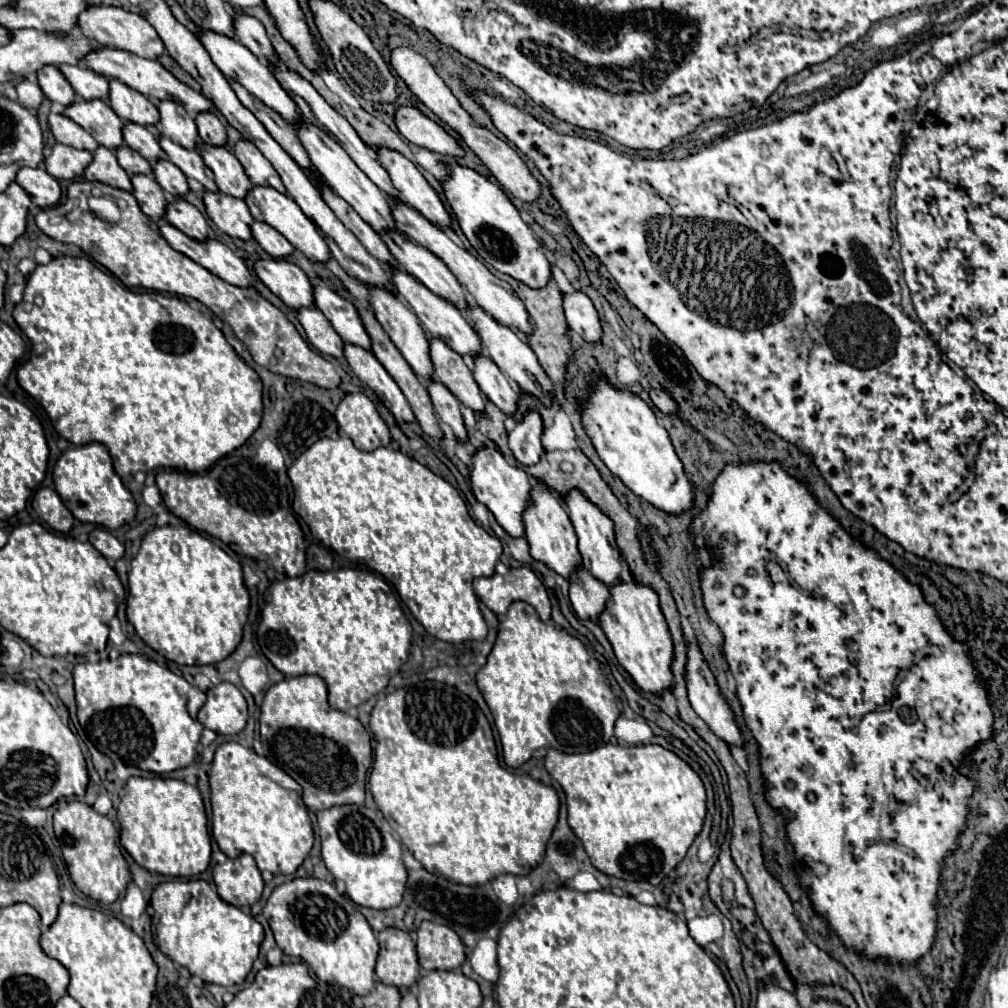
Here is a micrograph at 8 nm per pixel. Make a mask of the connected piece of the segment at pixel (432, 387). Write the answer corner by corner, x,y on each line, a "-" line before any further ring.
436,380
428,384
428,394
432,398
432,404
434,404
434,410
438,412
438,416
452,428
454,436
460,442
466,442
468,432
466,432
466,426
464,426
464,420
462,420
460,402
448,392
448,388
444,388
444,384
440,384

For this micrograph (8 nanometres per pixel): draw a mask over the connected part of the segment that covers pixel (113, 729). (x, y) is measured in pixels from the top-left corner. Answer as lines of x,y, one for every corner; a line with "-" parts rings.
122,654
118,660
102,660
96,664
86,662
74,668
78,722
86,730
90,742
102,754
106,754
108,758
116,754
124,764
138,766
140,770
154,772
154,774
168,774
178,768
190,766
196,760
196,748
204,728
196,720
196,714
204,704
206,694
192,688
184,678
180,678
182,672
175,662
167,661
167,665
175,674
140,654

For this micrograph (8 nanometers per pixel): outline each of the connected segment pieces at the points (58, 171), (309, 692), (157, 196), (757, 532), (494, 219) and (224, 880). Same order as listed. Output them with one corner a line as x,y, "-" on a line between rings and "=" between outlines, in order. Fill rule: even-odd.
56,144
52,148
52,154
46,158
46,170
54,178
80,180
84,174
84,168
90,162
92,162
92,152
78,150
66,144
=
320,676
284,678
270,686
260,706
260,736
270,762
302,786
302,798
310,810
364,804
366,772
372,764
370,736
358,718
328,706
=
132,176
132,184
134,184
134,198
138,200
138,206
142,208
142,212
150,218
164,218
164,208
168,206
166,198
164,198
164,190
160,188
160,184
156,184
154,176
=
776,462
726,466
714,482
706,510
700,516
696,516
692,524
692,534
696,536
698,546
704,544
712,546
716,554
720,554
718,562
702,572
704,606
708,610
708,616
718,624
718,628
724,634
724,658
728,666
732,666
732,676
738,684
736,694
742,704
746,724
760,744
762,774
768,784
766,798
772,806
794,812
794,818
790,818
788,822
788,838
796,850
796,866
800,882
810,888
814,908
820,914
826,914
832,930
840,936
840,940
846,946
850,944
870,958
884,956
892,962
920,960
932,948
936,936
934,904
940,878
940,862
948,854
952,854
950,852
952,848
956,848
956,836
964,828
968,814
966,802
968,796
974,792
974,782
958,774
954,768
960,764
962,756
968,754
980,740
988,740
992,736
994,714
986,698
986,686
978,680
978,672
974,668
974,662
970,660
968,648
960,642
954,642
946,634
946,630
942,630
942,622
938,620
934,608
926,604
922,592
916,586
910,586
910,582
894,566
878,558
874,550
866,550
848,532
844,532
842,526
816,502
816,498
808,492
808,488
796,478
788,476
-
772,556
776,556
776,560
786,566
790,580
800,584
802,590
790,584
782,586
772,582
766,568
-
734,586
744,588
742,598
734,596
732,592
-
926,646
938,646
940,652
936,656
924,656
920,662
914,664
914,652
-
900,670
908,670
910,674
906,674
906,678
900,682
898,694
894,698
894,680
-
944,726
952,728
952,732
944,734
=
458,164
450,166
450,178
442,186
464,236
470,240
486,264
516,278
528,288
546,288
552,278
552,264
546,258
540,240
534,236
528,224
520,218
514,204
498,186
494,186
478,172
=
242,854
224,864
216,864
212,878
218,896
232,906
252,906
262,896
264,880
250,854

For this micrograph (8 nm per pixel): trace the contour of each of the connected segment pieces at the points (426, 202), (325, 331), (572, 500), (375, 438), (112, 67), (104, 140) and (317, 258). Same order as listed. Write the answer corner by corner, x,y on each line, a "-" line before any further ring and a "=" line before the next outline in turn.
376,150
376,156
384,170
390,174
394,188
412,208
416,208
426,220
430,220
436,226
452,226
452,218
446,212
440,196
408,158
392,150
=
302,308
298,310
298,320
304,326
310,344
318,352
344,362
344,340
340,340
338,332
332,328
332,324
328,324
328,320
324,320
320,310
=
572,490
566,496
566,508
568,508
568,516
574,524
576,536
578,536
578,548
582,554
582,566
602,584
612,586
622,578
622,564
620,564
620,550
616,546
614,540
614,528
608,516
604,516
590,500
586,500
578,490
=
346,394
336,410
338,426
362,452
390,446
390,432
372,400
364,394
=
96,48
92,50
90,54
86,54
84,62
82,62
86,68
94,70
96,74
104,76
104,78
116,78
124,84
128,84
130,88
138,90
140,94
144,96
154,96
158,100
172,100
172,102
178,102
186,108
188,114
194,114
196,112
216,112
214,104
200,92
194,92
190,86
182,84
178,78
174,78
158,60
146,60
146,58
140,58
132,52
124,52
124,50
112,50
112,48
=
76,100
64,110
64,114
80,124
86,132
90,132
100,146
112,148
112,152
124,142
124,122
104,100
=
254,186
250,190
250,194
246,196
246,204
254,216
254,220
258,222
264,222
268,226
272,226
274,230
278,230
296,250
300,250
306,258
310,258
312,262
318,262
318,264
326,264
330,260
330,248
326,246
324,238
318,234
316,226
312,224
312,220
308,220
304,216
304,212
300,210
300,206
286,194
280,194
276,192
274,188
270,186

